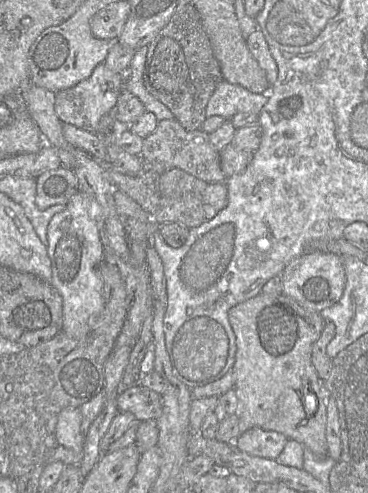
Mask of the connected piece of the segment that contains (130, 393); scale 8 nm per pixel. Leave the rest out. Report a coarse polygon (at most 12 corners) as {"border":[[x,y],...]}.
{"border":[[135,384],[117,397],[119,412],[156,420],[162,396]]}

